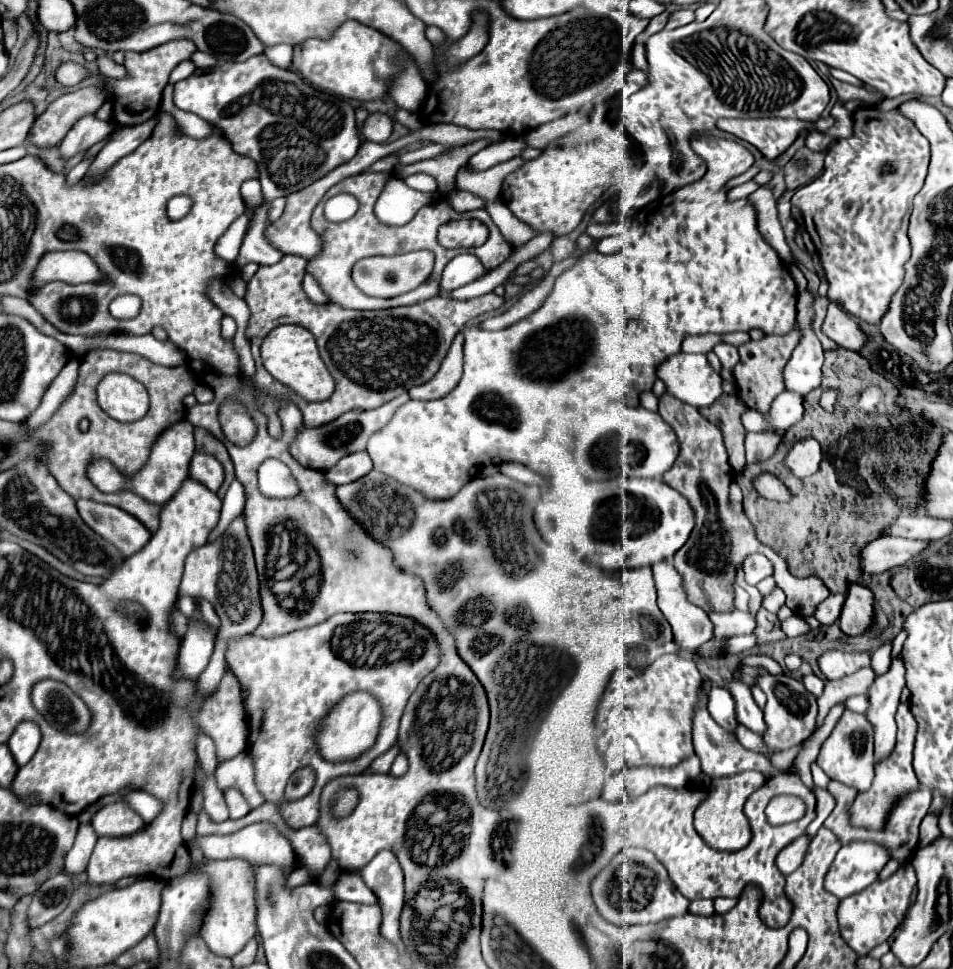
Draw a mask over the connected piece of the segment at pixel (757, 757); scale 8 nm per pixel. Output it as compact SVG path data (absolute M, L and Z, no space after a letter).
M703 680L703 696L701 696L701 704L699 704L699 710L695 714L695 724L693 724L693 744L695 744L695 752L701 760L701 770L709 776L709 778L723 778L723 776L733 776L737 772L745 772L745 770L761 770L765 776L775 776L777 772L769 766L769 758L759 754L759 752L753 752L753 750L747 750L735 734L723 730L717 722L713 722L713 718L709 716L705 704L707 704L707 692L709 692L711 684L707 680Z

